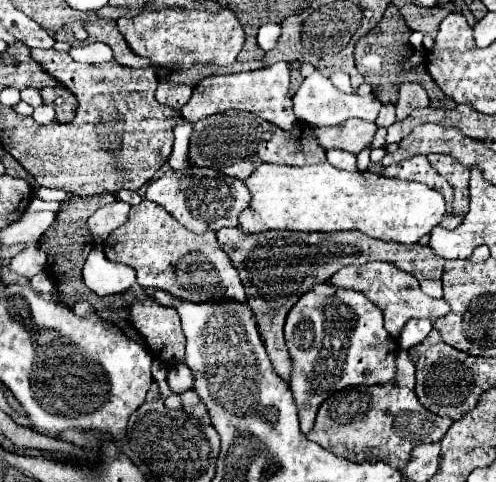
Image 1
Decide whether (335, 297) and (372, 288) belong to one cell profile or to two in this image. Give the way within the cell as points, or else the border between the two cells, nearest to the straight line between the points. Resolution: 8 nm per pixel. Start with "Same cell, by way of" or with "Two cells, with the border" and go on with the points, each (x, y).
Two cells, with the border (329, 282), (334, 287), (363, 293), (382, 312), (386, 331), (397, 340)

